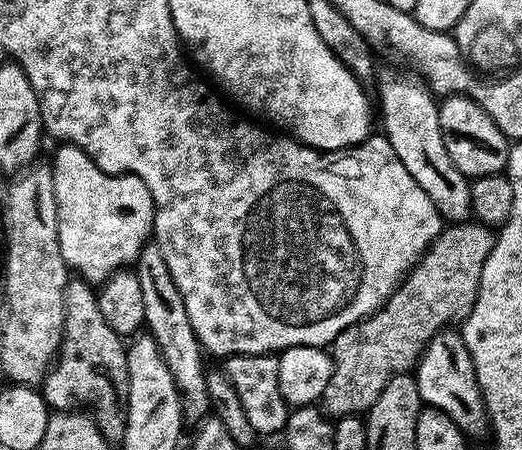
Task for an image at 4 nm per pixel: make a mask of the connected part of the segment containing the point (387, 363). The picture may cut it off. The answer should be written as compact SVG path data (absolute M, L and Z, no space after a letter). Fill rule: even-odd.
M469 220L445 225L440 235L428 245L428 251L405 274L399 288L384 301L384 305L367 318L343 330L330 343L332 375L330 384L326 384L326 392L322 399L324 413L336 418L363 415L374 404L374 400L378 400L382 388L386 388L386 384L393 376L415 371L429 340L439 330L455 327L470 316L478 296L484 262L490 256L495 243L496 234L478 221Z

